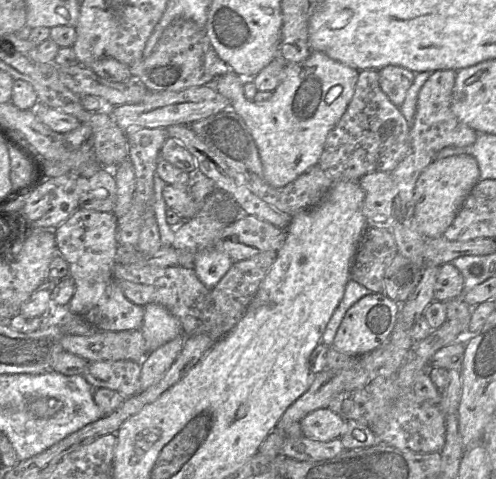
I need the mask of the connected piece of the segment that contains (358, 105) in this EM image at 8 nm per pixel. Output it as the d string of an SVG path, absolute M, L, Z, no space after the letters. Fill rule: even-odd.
M378 70L359 71L354 94L337 125L329 132L317 166L331 181L358 181L371 172L391 172L409 152L410 125L381 90Z

